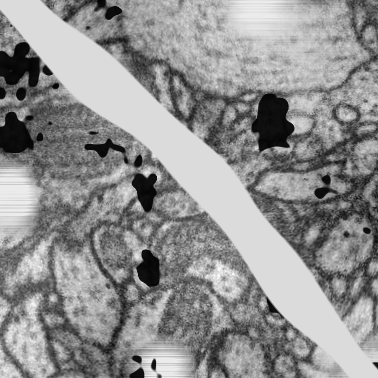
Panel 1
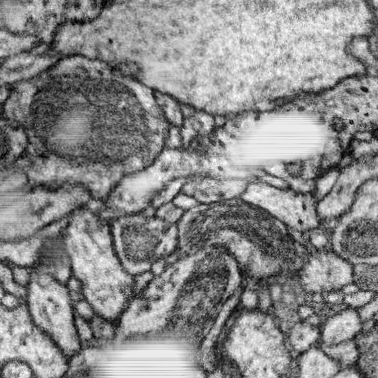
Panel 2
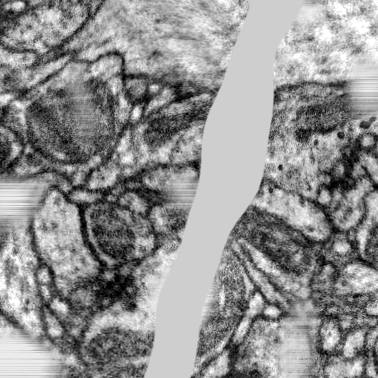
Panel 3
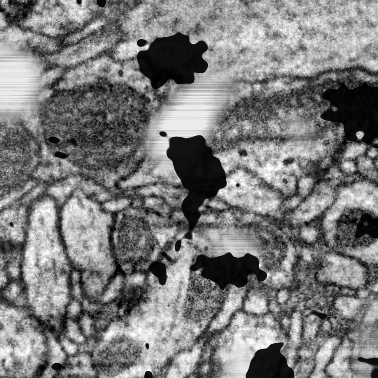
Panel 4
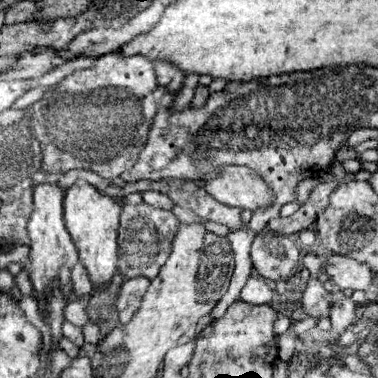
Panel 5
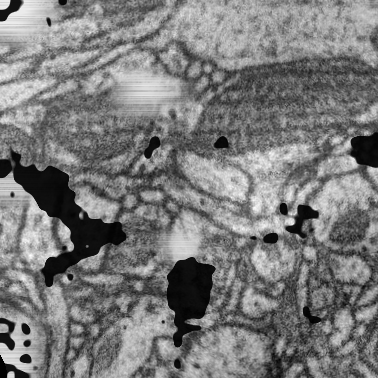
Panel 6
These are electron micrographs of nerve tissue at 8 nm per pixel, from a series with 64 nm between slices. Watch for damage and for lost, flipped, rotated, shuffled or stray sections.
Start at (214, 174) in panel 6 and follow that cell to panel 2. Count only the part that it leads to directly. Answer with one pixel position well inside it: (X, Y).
(286, 206)

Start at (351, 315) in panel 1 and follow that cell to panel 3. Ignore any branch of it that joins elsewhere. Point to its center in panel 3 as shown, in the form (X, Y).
(355, 341)

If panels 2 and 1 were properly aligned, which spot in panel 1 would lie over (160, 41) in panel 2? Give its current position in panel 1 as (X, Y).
(186, 17)

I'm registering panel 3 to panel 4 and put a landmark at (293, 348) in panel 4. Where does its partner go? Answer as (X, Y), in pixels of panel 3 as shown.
(315, 348)

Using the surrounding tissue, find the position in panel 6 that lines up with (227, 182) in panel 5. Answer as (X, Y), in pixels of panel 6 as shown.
(219, 182)

